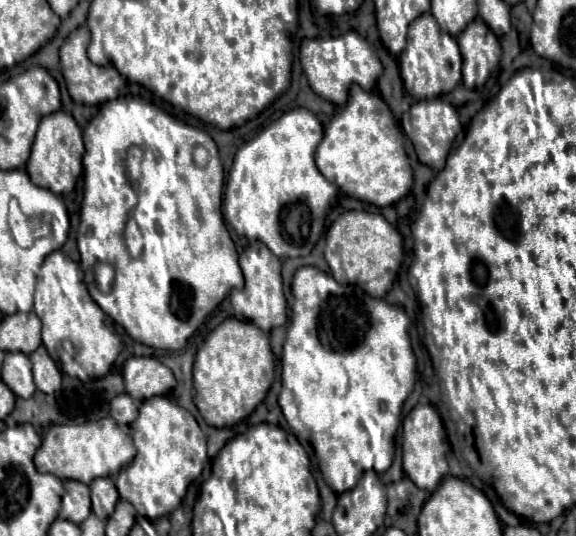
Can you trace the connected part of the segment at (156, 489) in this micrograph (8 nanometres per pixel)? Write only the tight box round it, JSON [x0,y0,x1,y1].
[116,397,208,519]

